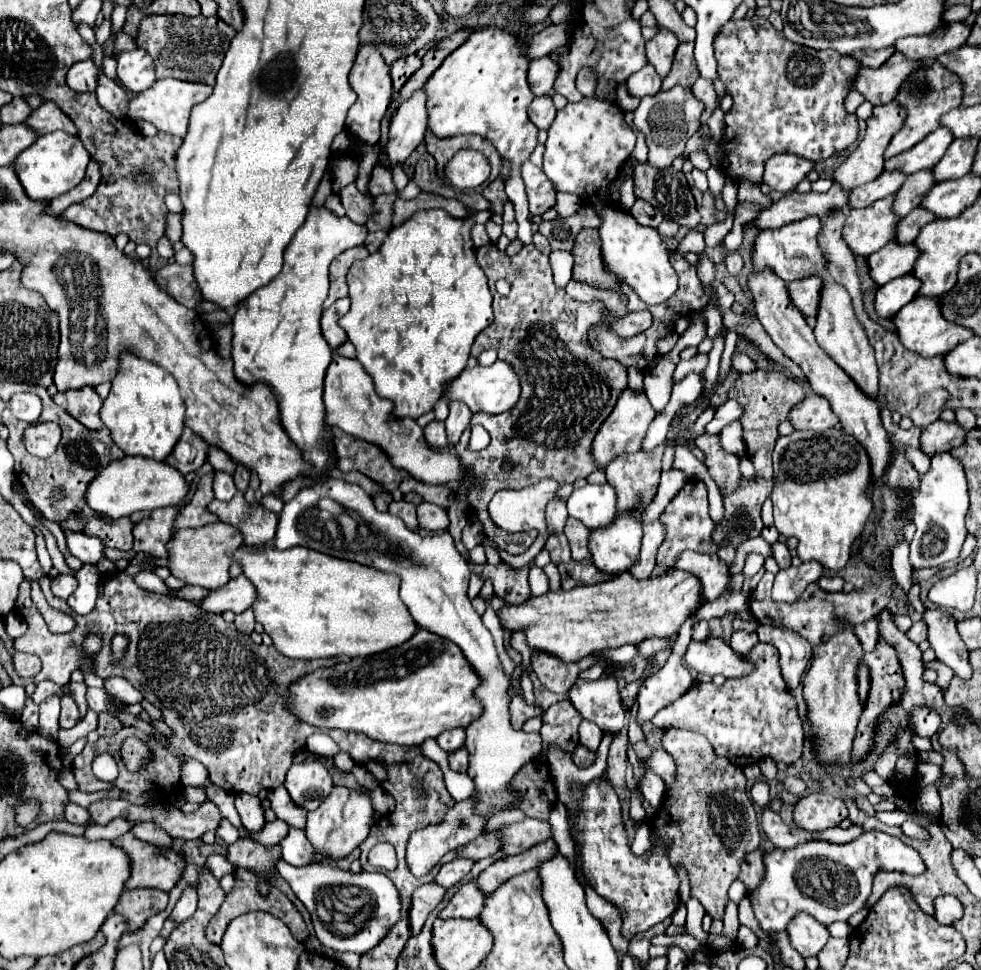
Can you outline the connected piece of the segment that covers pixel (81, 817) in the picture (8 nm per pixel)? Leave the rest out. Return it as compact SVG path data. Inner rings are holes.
M67 802L65 804L65 820L73 822L73 824L89 824L91 822L91 816L85 808L73 804L73 802Z

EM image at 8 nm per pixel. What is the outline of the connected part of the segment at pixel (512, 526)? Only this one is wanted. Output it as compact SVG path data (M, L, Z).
M547 478L547 480L541 480L541 482L535 484L535 486L521 488L521 490L501 490L501 492L497 492L497 494L493 496L493 500L491 500L491 504L489 504L489 514L491 514L491 520L495 522L495 526L499 526L499 528L503 528L503 530L507 530L507 532L525 532L525 530L531 530L531 528L537 528L537 530L539 530L535 542L521 555L511 555L501 550L497 545L495 546L500 558L513 566L513 568L529 565L530 561L544 548L549 536L548 532L545 532L545 506L547 506L547 502L553 498L557 486L559 486L559 484L557 484L555 480Z

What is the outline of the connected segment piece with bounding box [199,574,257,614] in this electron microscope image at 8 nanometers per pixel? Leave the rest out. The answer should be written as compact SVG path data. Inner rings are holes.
M241 574L233 580L229 580L229 584L225 584L223 588L213 590L205 600L201 600L199 608L205 612L215 612L215 614L219 614L223 610L231 610L231 612L239 614L239 612L251 608L255 598L257 598L257 590Z

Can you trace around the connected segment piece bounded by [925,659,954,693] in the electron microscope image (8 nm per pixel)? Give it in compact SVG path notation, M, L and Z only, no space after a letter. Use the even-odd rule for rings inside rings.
M937 659L927 663L925 667L934 668L936 670L937 674L940 676L940 681L938 681L938 686L941 688L942 692L945 693L954 676L954 672L948 666L941 663Z

